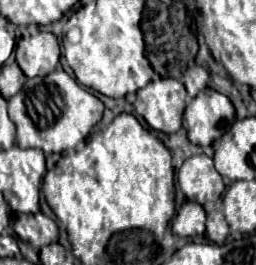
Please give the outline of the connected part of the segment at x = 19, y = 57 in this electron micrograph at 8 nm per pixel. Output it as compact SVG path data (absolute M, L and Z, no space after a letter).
M38 32L28 38L20 38L16 44L16 62L28 78L46 76L60 60L60 48L56 36L50 32Z

